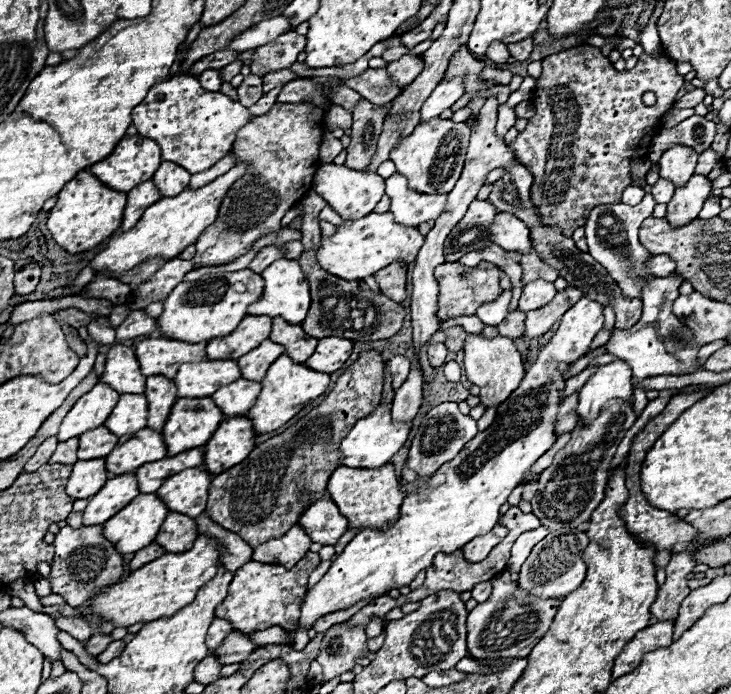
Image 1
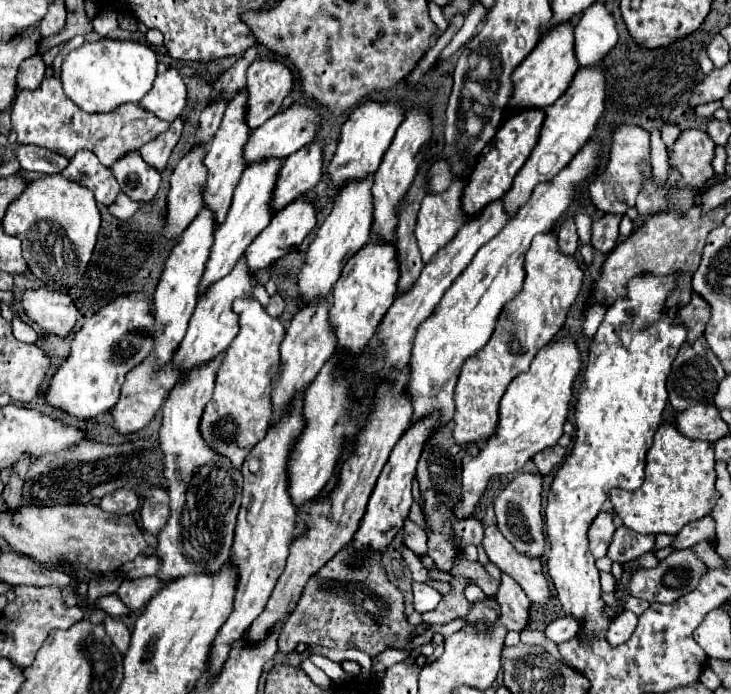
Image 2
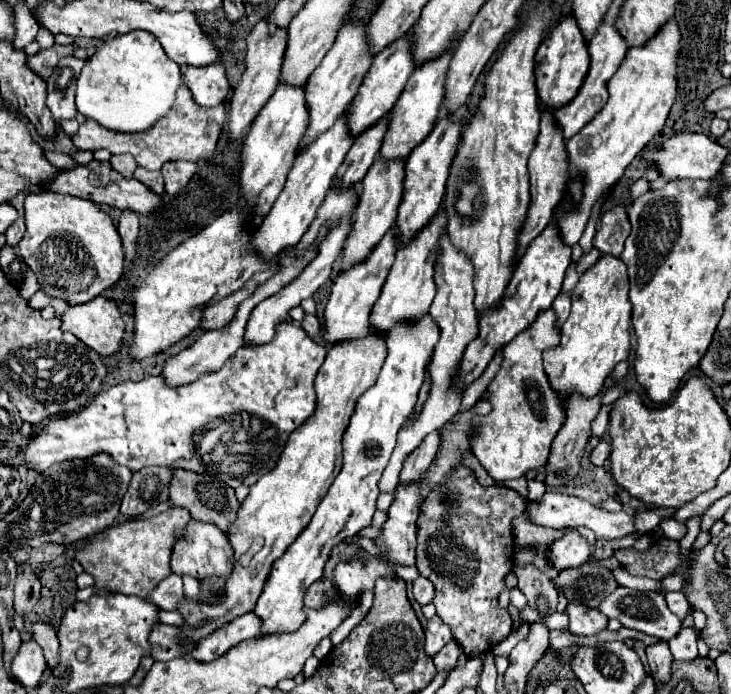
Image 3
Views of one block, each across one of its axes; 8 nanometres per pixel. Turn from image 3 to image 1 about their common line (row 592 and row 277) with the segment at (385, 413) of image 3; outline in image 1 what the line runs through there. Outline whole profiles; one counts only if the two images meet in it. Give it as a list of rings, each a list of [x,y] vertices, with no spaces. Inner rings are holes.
[[[280,258],[276,262],[272,262],[260,276],[264,278],[264,294],[262,294],[260,302],[248,306],[248,314],[252,314],[252,316],[270,316],[270,318],[280,316],[288,324],[300,324],[308,314],[310,288],[308,288],[308,280],[304,278],[304,272],[300,270],[298,260]]]

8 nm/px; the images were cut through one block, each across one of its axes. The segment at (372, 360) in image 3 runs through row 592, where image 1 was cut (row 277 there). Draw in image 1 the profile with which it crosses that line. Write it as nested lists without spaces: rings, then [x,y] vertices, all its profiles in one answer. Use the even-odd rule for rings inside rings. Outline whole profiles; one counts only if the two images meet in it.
[[[252,270],[238,272],[216,272],[204,274],[196,282],[180,282],[164,300],[164,310],[156,318],[158,332],[162,338],[180,340],[180,342],[208,342],[212,338],[228,336],[240,320],[246,316],[246,308],[262,298],[264,280]],[[226,280],[226,290],[224,290]]]

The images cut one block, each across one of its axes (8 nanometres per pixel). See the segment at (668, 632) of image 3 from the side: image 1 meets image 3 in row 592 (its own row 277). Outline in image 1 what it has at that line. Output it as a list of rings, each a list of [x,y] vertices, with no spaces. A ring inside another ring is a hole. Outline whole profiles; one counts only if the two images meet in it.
[[[646,194],[644,200],[636,206],[626,206],[622,202],[620,204],[602,204],[602,206],[596,206],[588,216],[588,230],[586,230],[588,248],[590,248],[588,252],[614,278],[614,282],[620,286],[620,290],[626,298],[642,300],[642,286],[646,282],[642,278],[646,278],[646,276],[656,278],[646,268],[646,260],[650,260],[652,254],[648,250],[644,250],[644,246],[640,246],[640,240],[638,240],[640,222],[644,222],[644,218],[648,218],[652,214],[654,206],[656,206],[656,202],[654,202],[652,194]]]

